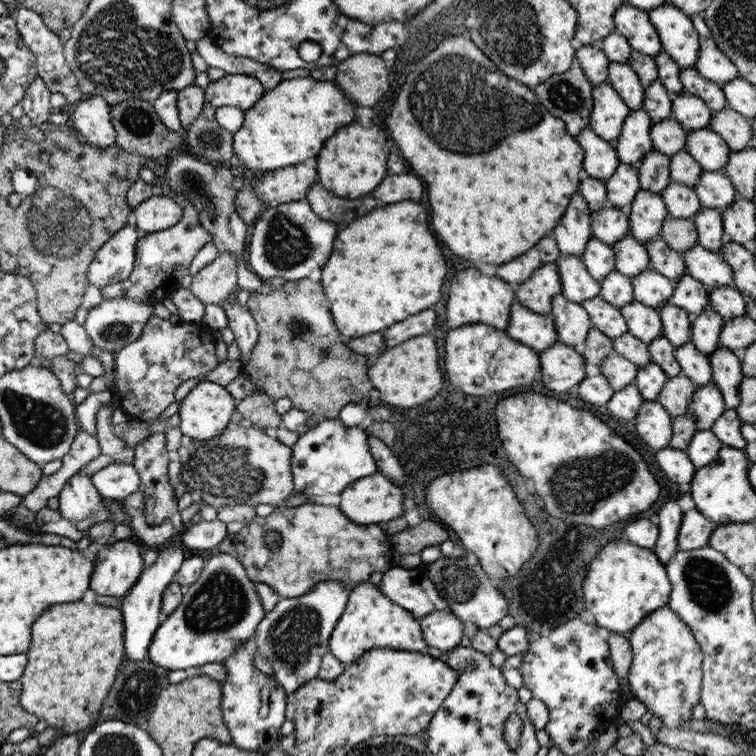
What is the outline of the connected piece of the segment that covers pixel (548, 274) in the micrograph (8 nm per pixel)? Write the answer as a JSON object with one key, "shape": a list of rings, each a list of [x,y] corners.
{"shape":[[[543,264],[528,280],[513,287],[514,298],[521,306],[537,314],[550,314],[552,298],[561,292],[558,266]]]}

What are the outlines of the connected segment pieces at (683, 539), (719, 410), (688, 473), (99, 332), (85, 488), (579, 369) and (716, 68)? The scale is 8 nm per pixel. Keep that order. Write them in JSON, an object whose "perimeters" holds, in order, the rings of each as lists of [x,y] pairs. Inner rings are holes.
{"perimeters":[[[[689,510],[681,516],[677,532],[678,550],[707,547],[707,540],[715,525],[707,520],[698,510]]],[[[711,381],[705,386],[695,388],[686,414],[693,420],[696,430],[710,430],[713,422],[723,414],[725,409],[721,393],[716,384]]],[[[672,447],[661,448],[655,453],[655,462],[659,464],[661,471],[675,484],[690,483],[696,468],[685,454],[685,451]]],[[[114,298],[103,299],[97,306],[87,311],[82,327],[85,329],[93,345],[101,350],[108,350],[112,354],[123,348],[125,345],[137,340],[137,336],[143,330],[143,324],[148,322],[153,316],[153,305],[149,301],[139,301],[139,299]]],[[[80,469],[61,487],[56,496],[56,510],[65,520],[72,523],[83,518],[93,518],[95,523],[111,521],[111,512],[105,509],[101,497],[92,485],[89,474]]],[[[559,341],[538,353],[541,381],[553,392],[572,394],[574,387],[585,378],[584,360],[580,350]]],[[[695,14],[695,16],[689,16],[691,24],[695,27],[698,36],[697,52],[698,59],[694,63],[694,68],[709,82],[721,86],[729,80],[737,77],[736,68],[727,56],[721,52],[715,42],[711,38],[709,28],[704,23],[701,14]]]]}

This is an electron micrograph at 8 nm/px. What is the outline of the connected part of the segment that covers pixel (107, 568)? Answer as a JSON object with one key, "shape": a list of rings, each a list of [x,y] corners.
{"shape":[[[134,539],[105,543],[93,560],[89,588],[99,596],[125,596],[143,570],[142,550]]]}

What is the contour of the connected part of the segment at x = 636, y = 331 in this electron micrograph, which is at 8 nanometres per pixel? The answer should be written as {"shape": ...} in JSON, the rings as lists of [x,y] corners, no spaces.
{"shape":[[[633,300],[625,306],[621,306],[619,313],[625,321],[629,334],[646,345],[657,336],[662,336],[661,321],[656,309]]]}

